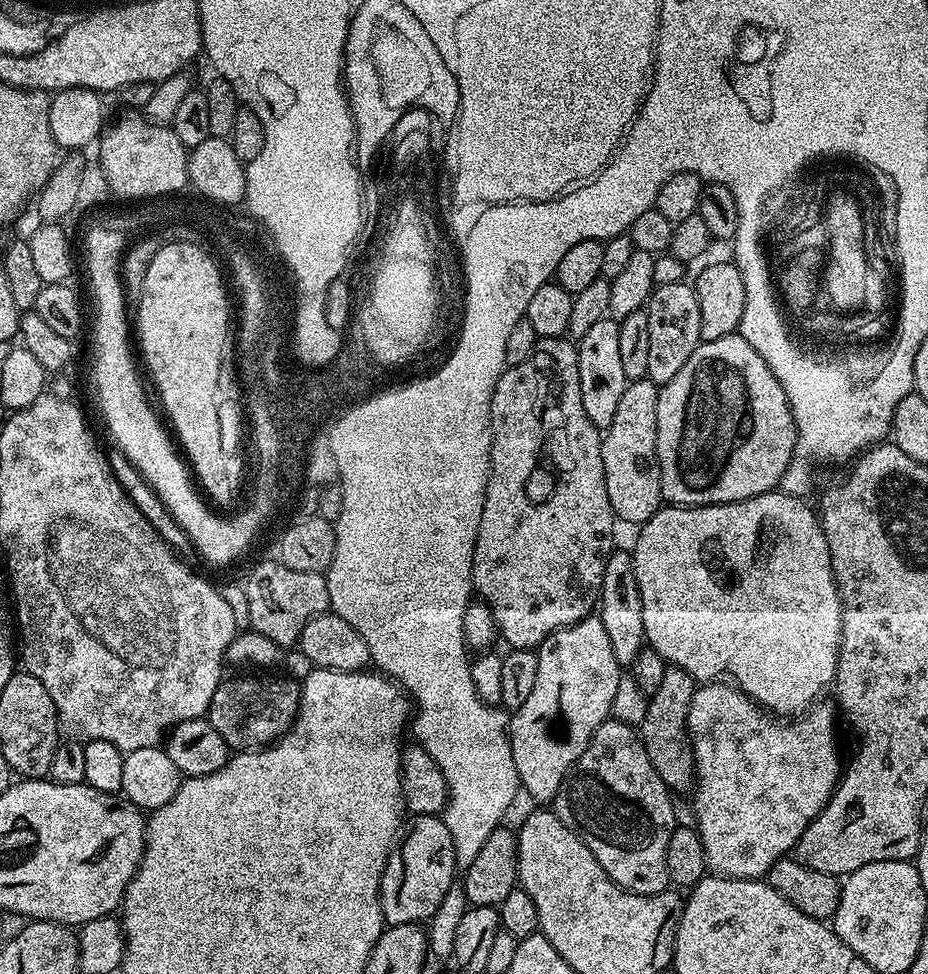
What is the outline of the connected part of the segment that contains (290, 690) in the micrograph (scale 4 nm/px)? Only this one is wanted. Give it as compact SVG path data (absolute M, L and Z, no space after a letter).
M252 674L256 676L240 676L237 680L221 679L218 690L214 690L214 698L210 698L210 706L206 719L226 738L229 749L240 750L245 746L267 746L280 739L288 727L296 720L296 712L300 709L300 684L287 680L284 676L268 676L272 674Z

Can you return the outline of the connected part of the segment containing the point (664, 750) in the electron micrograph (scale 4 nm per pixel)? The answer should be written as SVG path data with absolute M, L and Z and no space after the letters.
M668 666L661 686L647 699L645 718L638 725L646 754L650 754L654 770L658 770L658 778L662 778L665 786L676 794L691 793L696 783L696 759L688 739L688 711L697 687L697 680L686 674L686 670Z

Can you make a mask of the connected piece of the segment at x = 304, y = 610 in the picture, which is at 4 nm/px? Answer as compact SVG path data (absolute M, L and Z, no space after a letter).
M272 560L258 565L244 584L246 602L250 602L248 624L251 631L270 638L281 650L288 650L299 641L306 622L329 611L328 578L323 572L290 570L290 566Z

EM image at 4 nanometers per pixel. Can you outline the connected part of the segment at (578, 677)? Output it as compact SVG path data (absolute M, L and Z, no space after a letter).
M593 614L577 624L559 628L544 639L538 649L538 678L534 682L534 690L522 707L510 716L514 764L518 770L520 787L525 793L528 791L536 800L555 801L562 782L592 741L598 726L602 726L602 722L613 715L612 703L618 694L621 677L622 665L614 658L610 637L599 615Z

